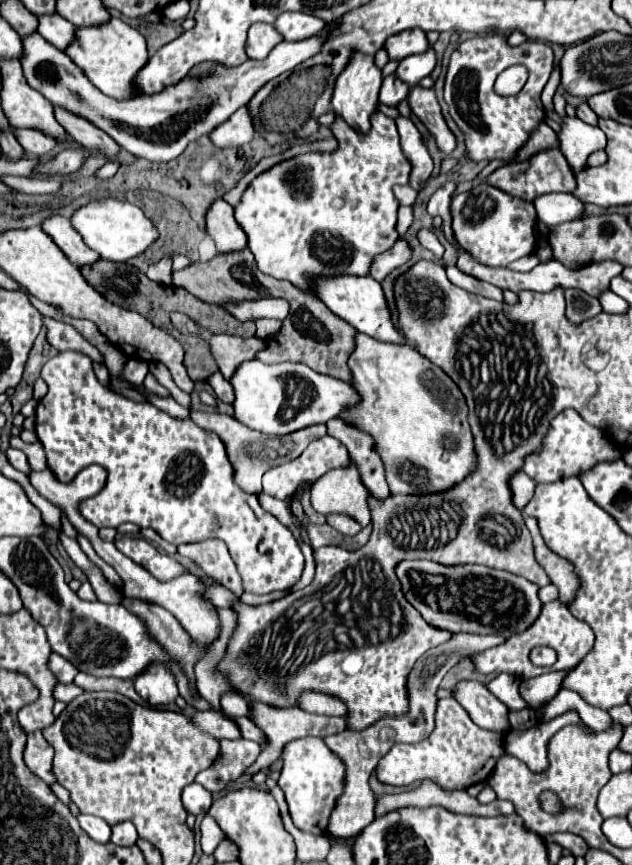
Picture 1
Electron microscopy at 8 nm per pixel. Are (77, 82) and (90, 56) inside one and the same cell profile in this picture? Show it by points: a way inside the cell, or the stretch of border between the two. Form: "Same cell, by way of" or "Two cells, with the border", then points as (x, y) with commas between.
Two cells, with the border (64, 50), (71, 58), (71, 61), (74, 61), (75, 65), (78, 65), (79, 69), (83, 70), (87, 79), (103, 93)

